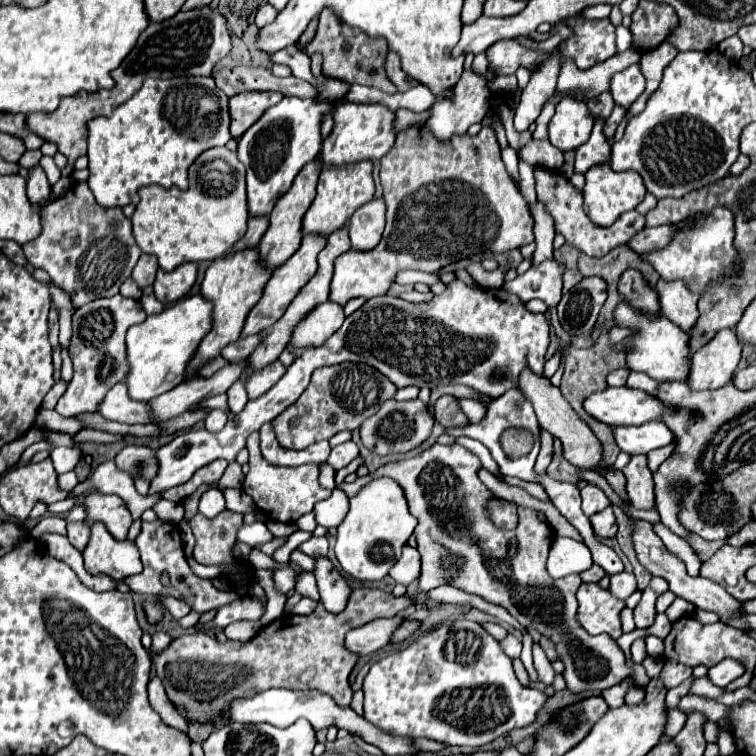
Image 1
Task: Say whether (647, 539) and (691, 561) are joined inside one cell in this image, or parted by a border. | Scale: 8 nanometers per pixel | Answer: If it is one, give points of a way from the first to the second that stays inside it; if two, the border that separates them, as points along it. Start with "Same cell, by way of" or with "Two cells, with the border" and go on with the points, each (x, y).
Two cells, with the border (652, 523), (655, 534), (661, 538), (665, 546), (675, 556), (678, 556), (685, 563), (687, 574), (692, 577), (697, 577), (698, 575)

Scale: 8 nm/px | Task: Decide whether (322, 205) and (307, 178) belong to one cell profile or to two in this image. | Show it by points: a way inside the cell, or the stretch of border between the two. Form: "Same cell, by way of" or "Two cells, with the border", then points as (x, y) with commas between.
Two cells, with the border (304, 235), (302, 233), (302, 221), (305, 212), (307, 212), (309, 206), (311, 206), (313, 200), (315, 199), (318, 179), (322, 167), (324, 165)

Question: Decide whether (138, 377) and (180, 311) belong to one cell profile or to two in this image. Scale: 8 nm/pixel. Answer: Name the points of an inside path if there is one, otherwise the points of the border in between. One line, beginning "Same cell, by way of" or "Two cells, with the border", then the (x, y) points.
Same cell, by way of (170, 349)

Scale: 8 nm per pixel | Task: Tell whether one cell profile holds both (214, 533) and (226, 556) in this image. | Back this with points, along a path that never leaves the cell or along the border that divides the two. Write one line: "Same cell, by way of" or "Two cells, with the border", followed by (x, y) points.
Same cell, by way of (221, 544)

